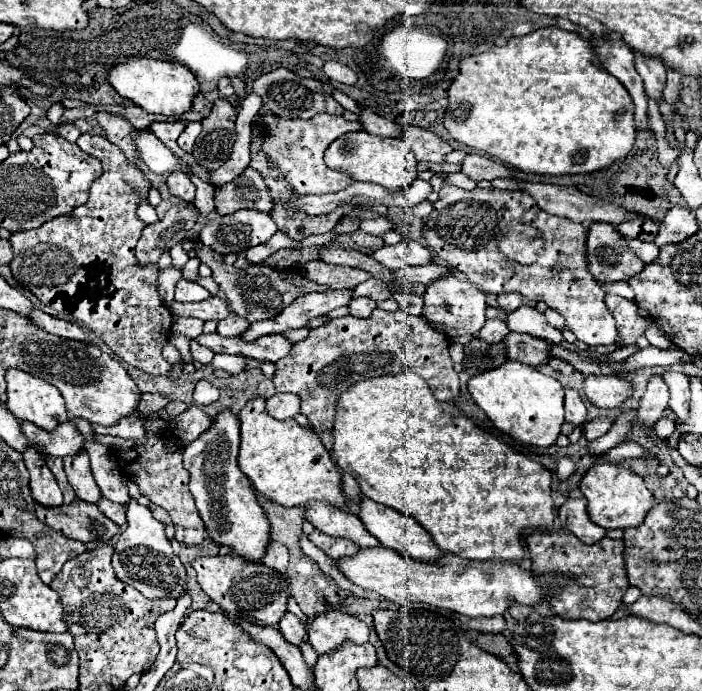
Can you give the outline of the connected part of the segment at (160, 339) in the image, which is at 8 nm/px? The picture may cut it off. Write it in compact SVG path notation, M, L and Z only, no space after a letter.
M85 132L77 144L101 160L103 174L91 186L89 200L71 214L51 218L35 230L11 234L11 274L43 304L55 312L67 312L71 320L93 330L127 364L147 374L167 376L171 364L161 352L173 316L157 292L159 268L143 268L135 258L135 246L145 226L137 216L137 202L147 198L151 182L107 138Z

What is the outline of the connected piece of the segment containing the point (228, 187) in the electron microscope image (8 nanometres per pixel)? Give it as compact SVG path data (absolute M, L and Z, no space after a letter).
M247 168L239 178L221 186L221 190L215 194L215 206L217 212L225 216L237 212L239 208L255 208L261 212L269 212L273 202L263 178L255 170Z

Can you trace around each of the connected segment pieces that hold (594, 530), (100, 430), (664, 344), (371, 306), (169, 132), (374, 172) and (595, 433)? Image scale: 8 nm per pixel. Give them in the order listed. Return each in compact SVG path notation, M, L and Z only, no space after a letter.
M567 498L559 508L561 526L571 530L583 544L595 544L605 536L605 530L593 524L585 510L585 498Z
M129 414L121 418L119 422L111 426L101 426L101 424L91 424L93 432L97 434L109 434L109 436L121 436L127 440L143 440L145 438L145 426L143 420L137 414Z
M651 322L651 326L649 326L649 330L647 330L647 340L649 340L649 344L651 346L655 346L655 348L671 348L671 340L667 338L667 334L655 324L655 322Z
M353 298L349 302L349 314L355 318L367 318L375 310L375 302L371 298Z
M181 120L179 122L153 122L149 128L177 158L181 158L181 162L195 164L195 160L191 158L191 154L179 150L179 146L177 146L177 138L179 138L181 130L185 128L185 122L181 122Z
M365 130L339 136L325 150L325 166L349 174L353 180L385 186L389 192L403 192L417 178L417 158L403 138L379 138Z
M607 418L593 420L593 422L589 422L589 424L583 426L583 438L587 438L587 440L595 440L595 438L607 434L609 428L611 428L611 422L609 422Z

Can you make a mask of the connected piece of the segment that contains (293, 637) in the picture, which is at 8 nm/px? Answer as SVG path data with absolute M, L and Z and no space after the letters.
M287 612L287 614L281 618L279 630L281 630L281 634L283 634L291 644L295 644L295 646L299 646L299 644L305 640L305 634L307 634L305 624L303 624L295 614L291 614L291 612Z

